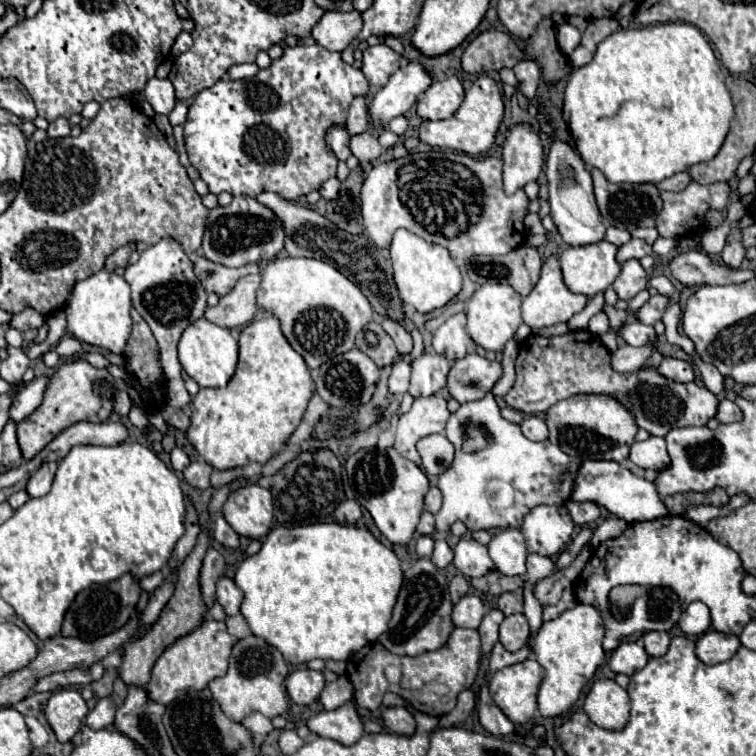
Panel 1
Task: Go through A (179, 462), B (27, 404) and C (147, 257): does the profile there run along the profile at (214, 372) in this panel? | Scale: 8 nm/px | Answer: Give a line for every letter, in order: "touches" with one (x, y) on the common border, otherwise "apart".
A: apart
B: apart
C: touches (178, 342)

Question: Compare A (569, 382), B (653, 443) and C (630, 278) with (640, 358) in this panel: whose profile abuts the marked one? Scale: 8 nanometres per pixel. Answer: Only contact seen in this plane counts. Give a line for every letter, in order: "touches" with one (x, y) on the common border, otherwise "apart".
A: touches (621, 371)
B: apart
C: apart

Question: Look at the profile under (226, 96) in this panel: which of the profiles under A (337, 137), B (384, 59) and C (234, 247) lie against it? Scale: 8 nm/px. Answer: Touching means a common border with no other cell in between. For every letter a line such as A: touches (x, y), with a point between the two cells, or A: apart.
A: touches (326, 142)
B: touches (366, 78)
C: touches (245, 195)

